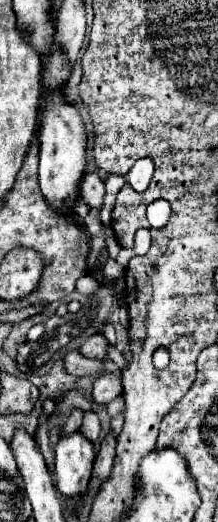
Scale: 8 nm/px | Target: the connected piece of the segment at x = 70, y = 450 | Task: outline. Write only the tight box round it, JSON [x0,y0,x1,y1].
[55,432,95,496]

